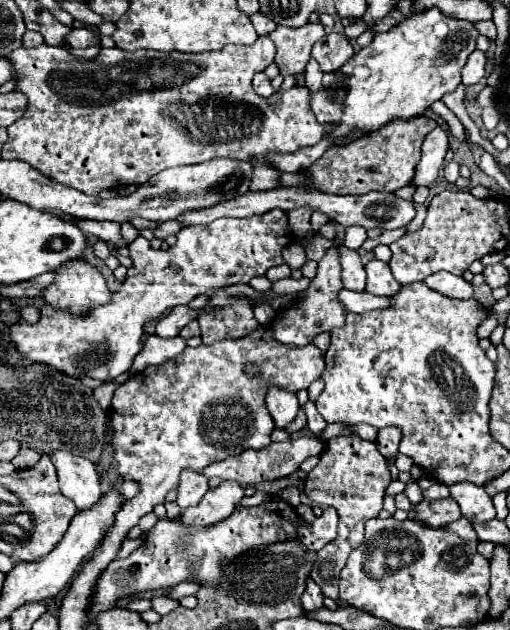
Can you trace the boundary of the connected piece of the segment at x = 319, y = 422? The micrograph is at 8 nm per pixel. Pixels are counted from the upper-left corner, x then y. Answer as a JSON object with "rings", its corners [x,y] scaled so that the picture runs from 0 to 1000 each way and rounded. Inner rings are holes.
{"rings":[[[604,637],[604,643],[592,643],[592,649],[596,649],[600,659],[604,659],[604,681],[612,684],[612,690],[624,694],[624,697],[631,697],[631,687],[635,687],[635,681],[639,681],[643,671],[631,665],[631,659],[627,659],[624,649],[616,646],[616,640]]]}

